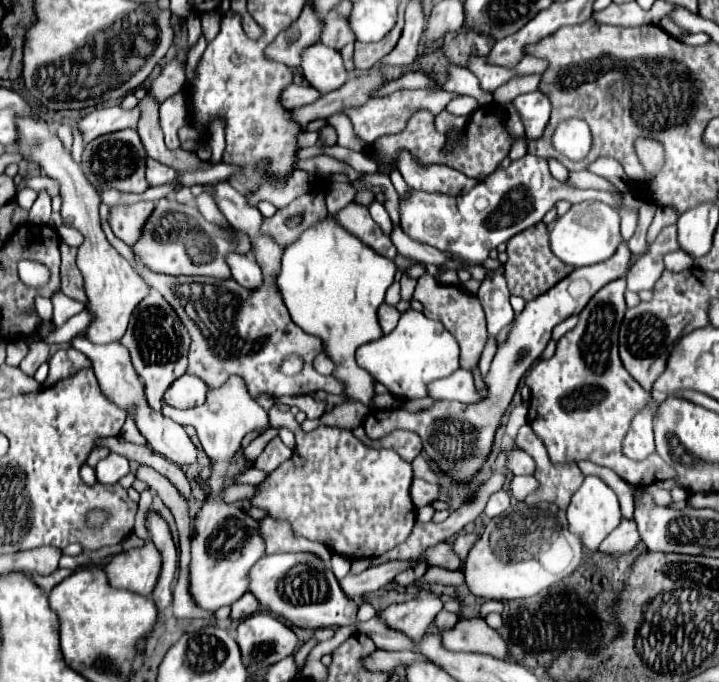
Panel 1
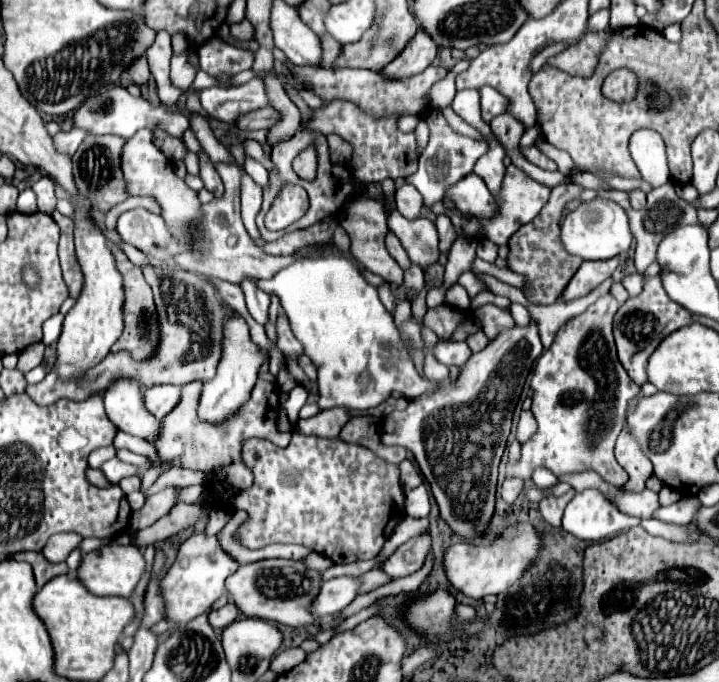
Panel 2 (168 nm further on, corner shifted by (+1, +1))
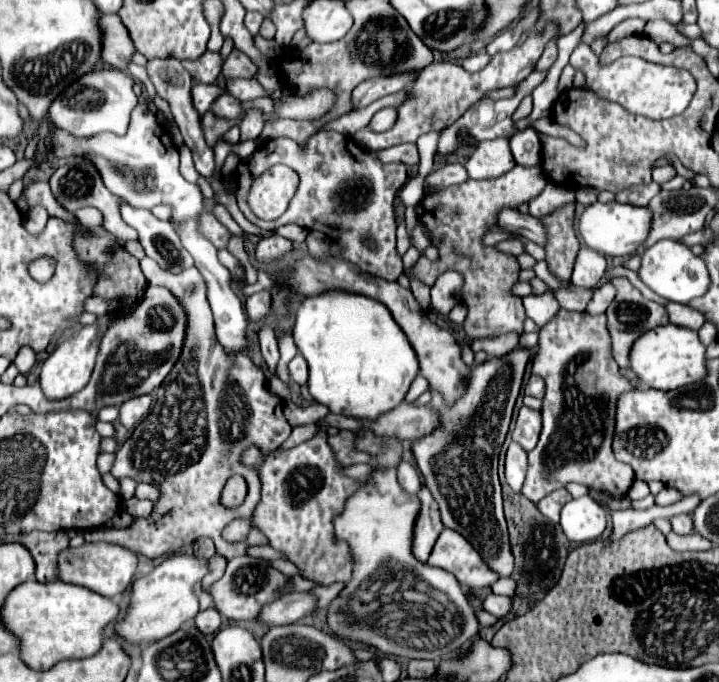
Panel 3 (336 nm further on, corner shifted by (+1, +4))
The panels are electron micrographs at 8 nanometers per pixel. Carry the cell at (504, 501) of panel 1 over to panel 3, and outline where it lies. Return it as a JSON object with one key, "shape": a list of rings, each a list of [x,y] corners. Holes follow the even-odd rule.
{"shape":[[[511,442],[505,460],[505,478],[507,484],[513,488],[513,492],[521,492],[525,482],[525,472],[527,472],[527,452],[519,444]]]}

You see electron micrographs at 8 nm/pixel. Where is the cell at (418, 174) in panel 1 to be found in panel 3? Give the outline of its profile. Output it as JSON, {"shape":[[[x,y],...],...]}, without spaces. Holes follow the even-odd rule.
{"shape":[[[501,208],[497,216],[499,216],[497,224],[513,234],[525,236],[535,244],[541,244],[541,238],[545,238],[545,234],[541,234],[541,222],[537,222],[537,218],[533,218],[531,214],[521,214],[519,210],[511,208]]]}

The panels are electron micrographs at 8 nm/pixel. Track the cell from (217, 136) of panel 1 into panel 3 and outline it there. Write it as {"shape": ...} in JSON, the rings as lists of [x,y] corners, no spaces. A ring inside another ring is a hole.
{"shape":[[[195,84],[193,86],[193,104],[197,106],[197,112],[199,114],[209,112],[213,102],[225,92],[227,92],[227,88],[221,88],[217,84]]]}

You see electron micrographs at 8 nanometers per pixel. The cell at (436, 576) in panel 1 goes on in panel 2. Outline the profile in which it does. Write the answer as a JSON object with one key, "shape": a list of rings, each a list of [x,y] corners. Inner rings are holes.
{"shape":[[[375,569],[375,571],[369,571],[369,573],[365,573],[365,575],[361,575],[359,577],[359,581],[361,581],[361,587],[359,587],[359,595],[363,595],[363,593],[369,593],[369,591],[373,591],[373,589],[377,589],[379,585],[383,585],[383,583],[387,583],[387,581],[391,581],[383,571],[379,571],[379,569]]]}

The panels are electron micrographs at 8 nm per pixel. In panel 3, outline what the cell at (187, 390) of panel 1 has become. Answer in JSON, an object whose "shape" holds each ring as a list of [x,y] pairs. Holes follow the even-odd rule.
{"shape":[[[151,394],[135,396],[135,398],[127,400],[127,402],[123,402],[123,404],[121,404],[121,414],[119,414],[121,424],[127,426],[127,428],[139,424],[139,422],[149,414],[153,402],[155,402],[155,400],[153,400]]]}

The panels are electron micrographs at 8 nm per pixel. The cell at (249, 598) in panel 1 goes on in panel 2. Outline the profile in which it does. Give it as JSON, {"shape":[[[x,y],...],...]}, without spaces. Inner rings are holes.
{"shape":[[[227,603],[221,609],[209,611],[209,625],[213,625],[213,629],[225,629],[227,625],[231,625],[235,619],[239,617],[239,611],[233,603]]]}

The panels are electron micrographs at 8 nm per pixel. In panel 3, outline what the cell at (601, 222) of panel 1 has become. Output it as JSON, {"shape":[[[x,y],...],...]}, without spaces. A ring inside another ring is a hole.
{"shape":[[[593,202],[587,206],[577,222],[581,242],[605,256],[629,256],[633,254],[649,234],[649,208],[639,208],[621,202]]]}

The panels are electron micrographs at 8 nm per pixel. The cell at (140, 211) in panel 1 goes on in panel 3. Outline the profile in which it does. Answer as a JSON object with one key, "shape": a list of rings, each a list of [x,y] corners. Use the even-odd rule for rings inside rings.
{"shape":[[[121,204],[121,214],[123,220],[137,230],[145,254],[153,258],[161,268],[177,274],[193,266],[191,254],[181,246],[169,222],[157,220],[149,210],[133,208],[129,204]]]}

